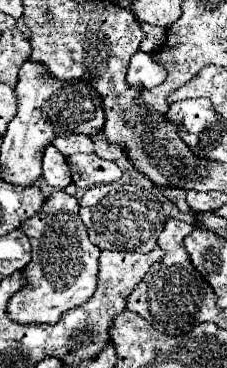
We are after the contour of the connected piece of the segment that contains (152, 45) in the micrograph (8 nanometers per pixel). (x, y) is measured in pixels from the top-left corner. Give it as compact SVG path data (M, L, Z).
M138 21L138 23L145 31L145 39L141 41L141 51L155 51L155 49L159 49L163 45L165 35L167 35L165 28L141 23L141 21Z

